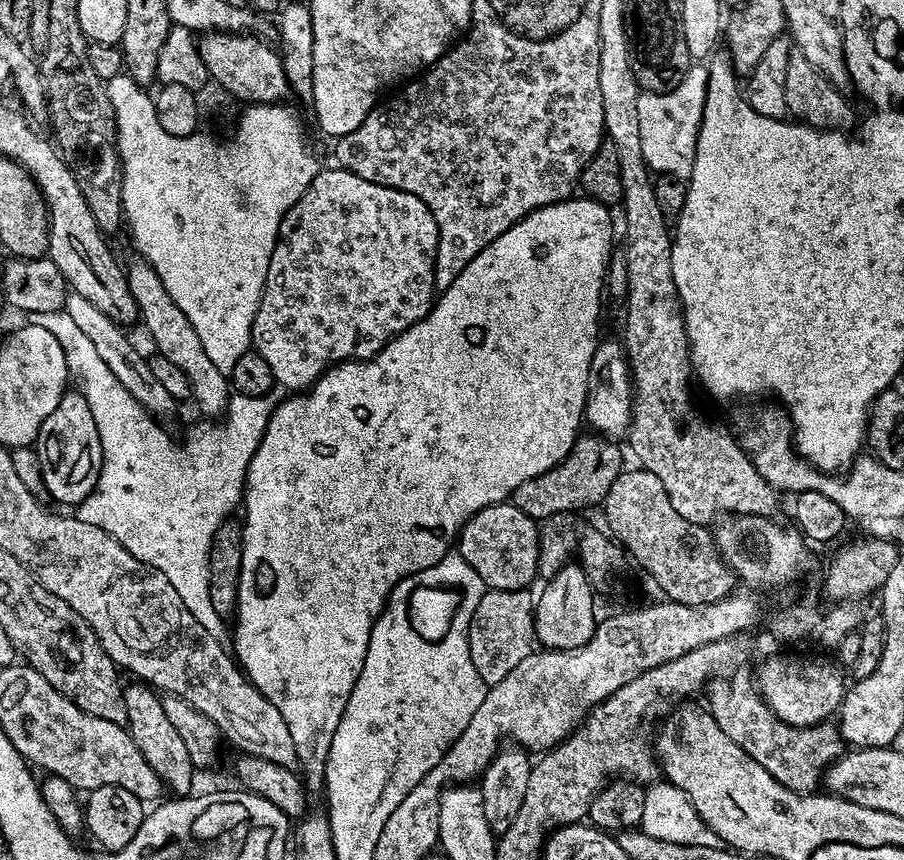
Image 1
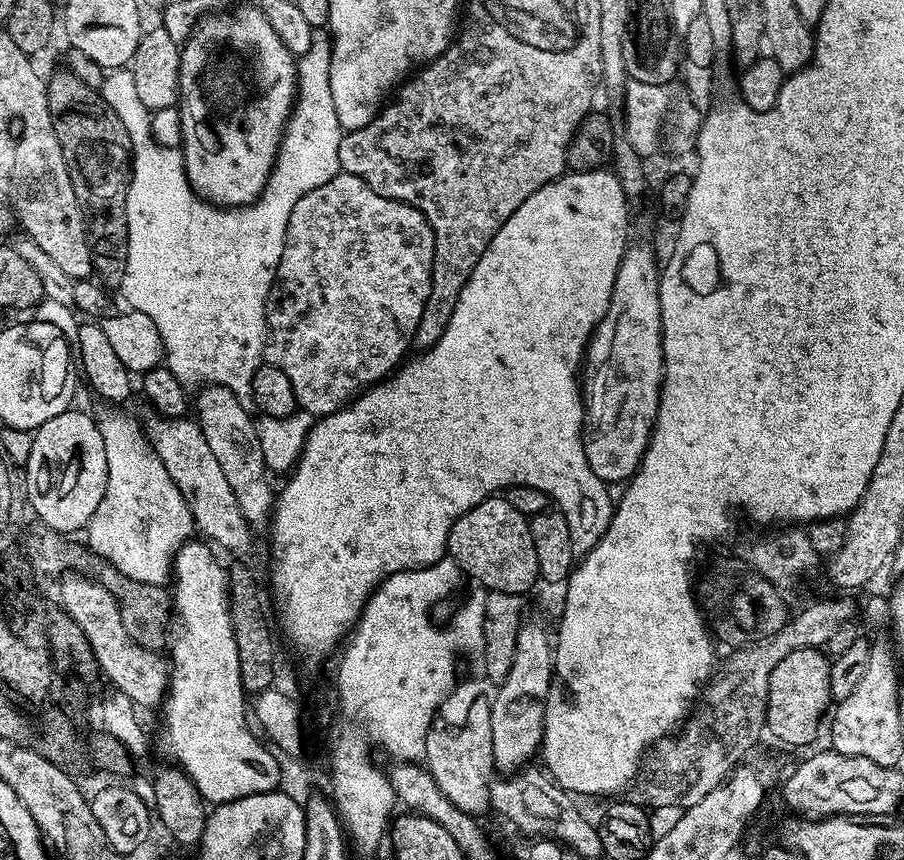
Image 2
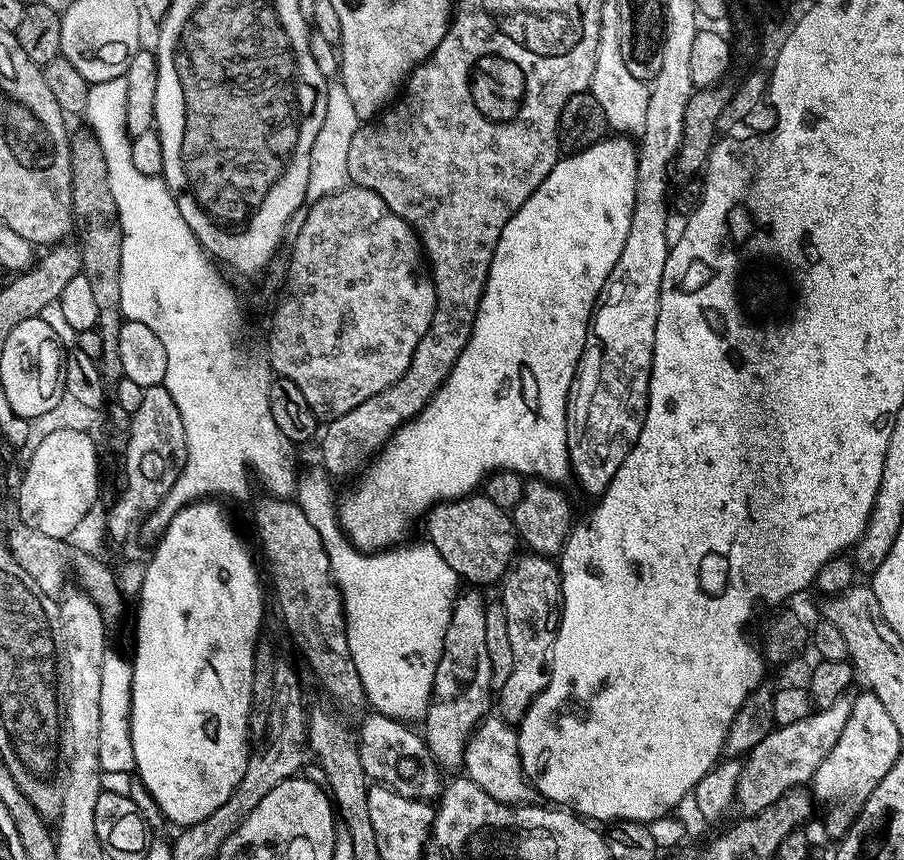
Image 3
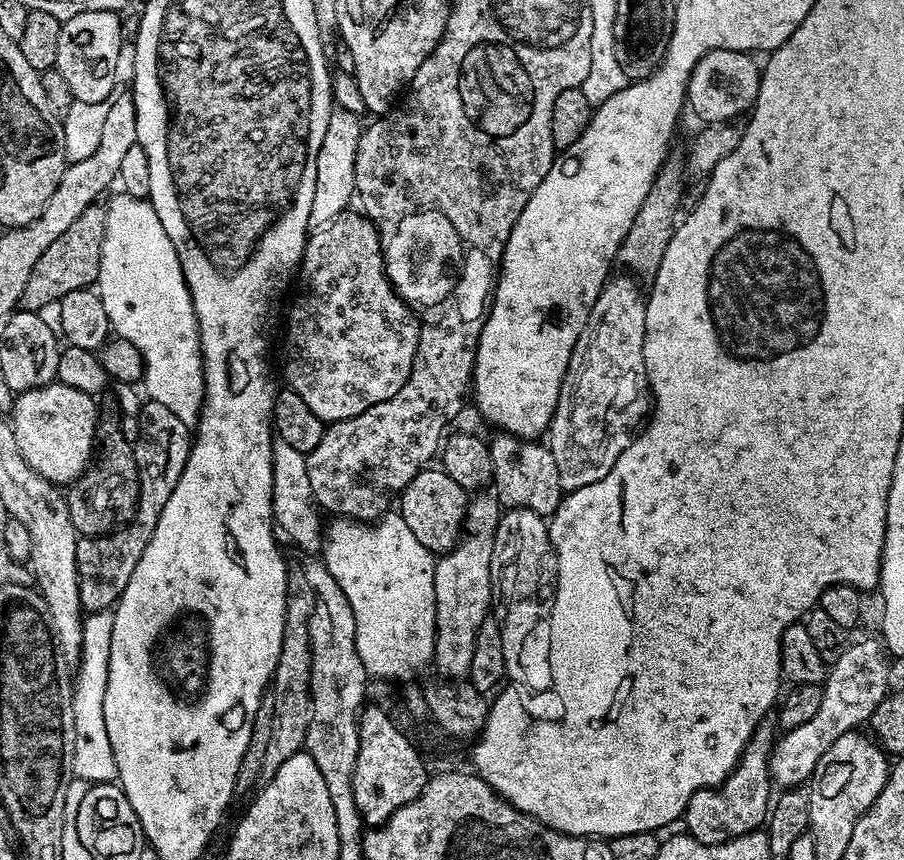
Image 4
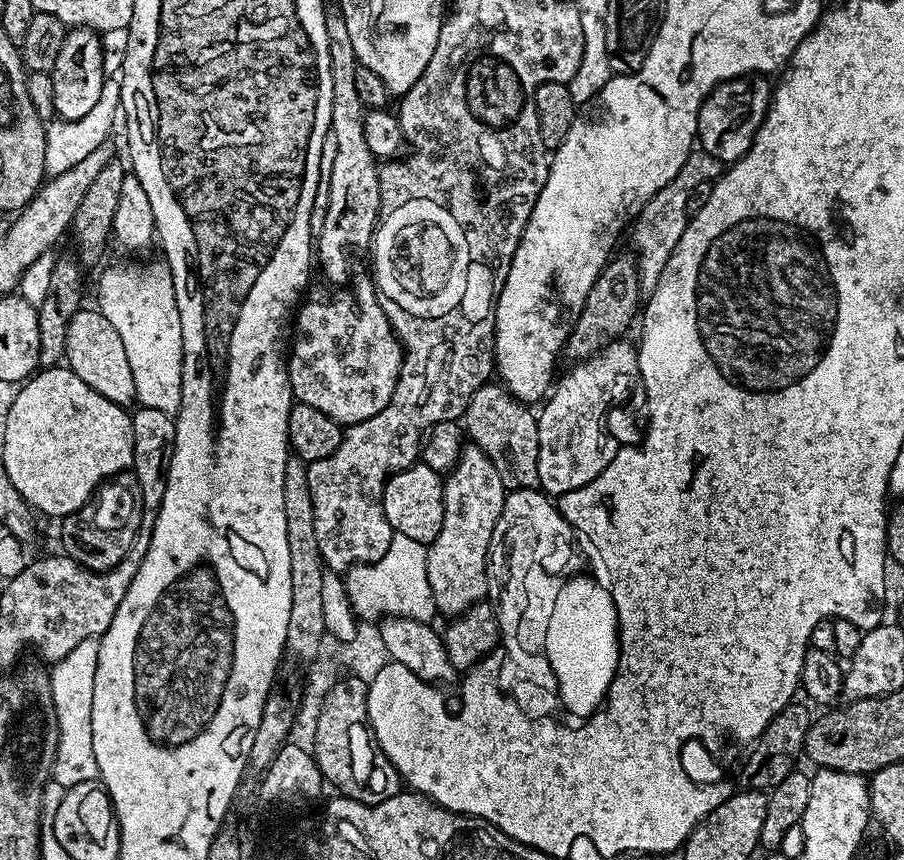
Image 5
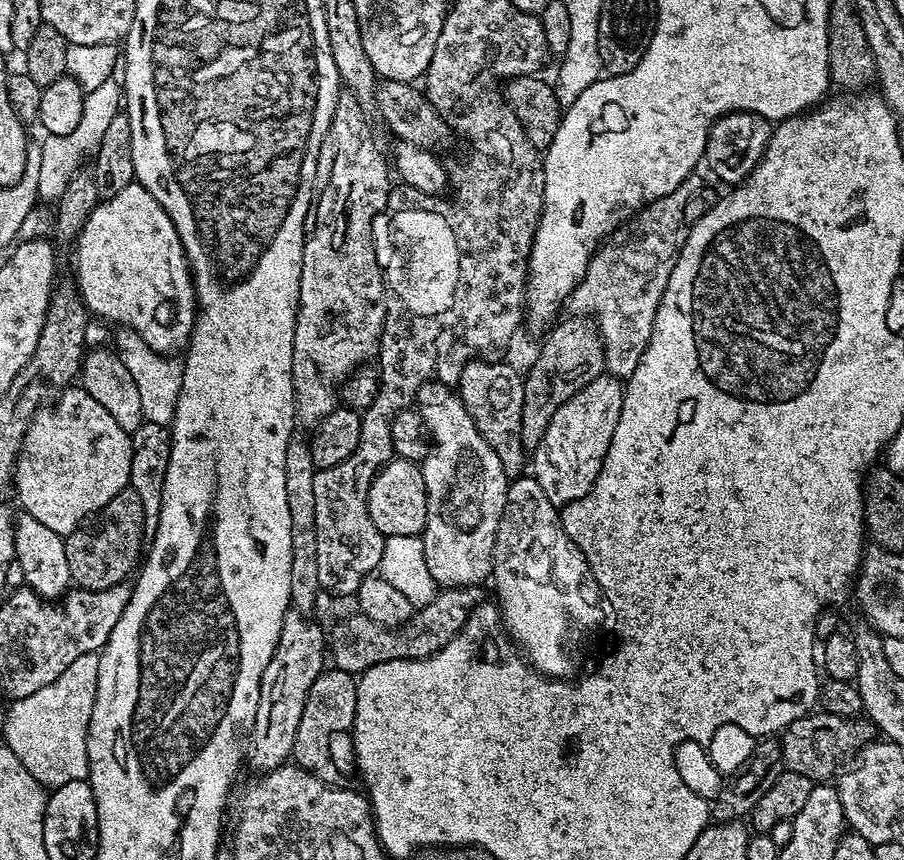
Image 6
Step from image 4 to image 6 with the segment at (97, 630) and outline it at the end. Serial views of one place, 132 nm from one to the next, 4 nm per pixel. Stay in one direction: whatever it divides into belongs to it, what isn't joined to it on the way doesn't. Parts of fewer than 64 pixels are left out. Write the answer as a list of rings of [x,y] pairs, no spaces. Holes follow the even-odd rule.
[[[97,653],[82,654],[50,686],[42,686],[42,690],[34,690],[26,698],[11,701],[12,709],[4,720],[3,743],[14,750],[18,762],[45,789],[55,790],[66,782],[88,778],[88,727],[98,690],[99,661]]]

